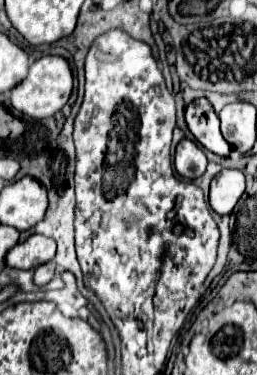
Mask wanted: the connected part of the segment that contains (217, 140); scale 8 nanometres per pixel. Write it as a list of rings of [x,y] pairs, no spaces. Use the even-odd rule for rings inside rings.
[[[205,97],[193,99],[185,107],[185,121],[187,121],[189,131],[195,135],[195,139],[205,149],[209,149],[221,157],[227,157],[231,153],[229,143],[223,139],[223,135],[219,131],[219,117]]]

